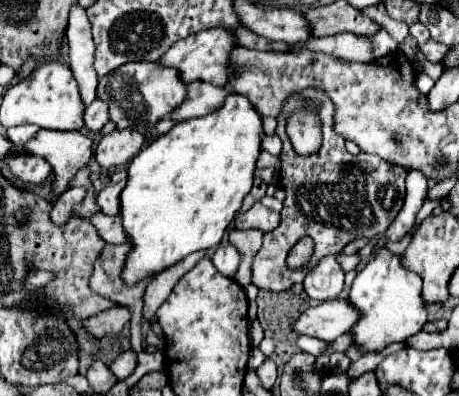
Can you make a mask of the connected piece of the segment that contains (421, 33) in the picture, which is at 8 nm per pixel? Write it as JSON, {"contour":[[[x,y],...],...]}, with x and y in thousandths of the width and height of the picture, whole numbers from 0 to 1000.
{"contour":[[[917,56],[900,61],[891,76],[895,76],[895,91],[908,101],[908,116],[922,116],[935,101],[935,76]]]}

